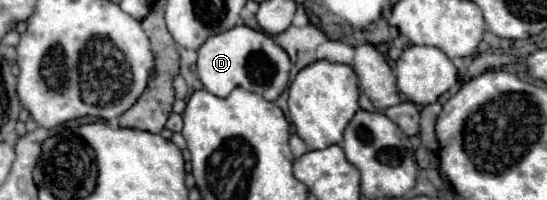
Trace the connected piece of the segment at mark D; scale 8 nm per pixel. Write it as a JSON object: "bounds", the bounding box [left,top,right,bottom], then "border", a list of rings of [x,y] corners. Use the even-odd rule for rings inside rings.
{"bounds":[197,25,291,101],"border":[[[237,25],[225,35],[213,35],[197,51],[197,73],[205,89],[217,97],[227,97],[235,87],[253,91],[267,101],[275,101],[289,83],[291,61],[287,53],[273,43],[273,39],[261,31],[253,31],[245,25]]]}

